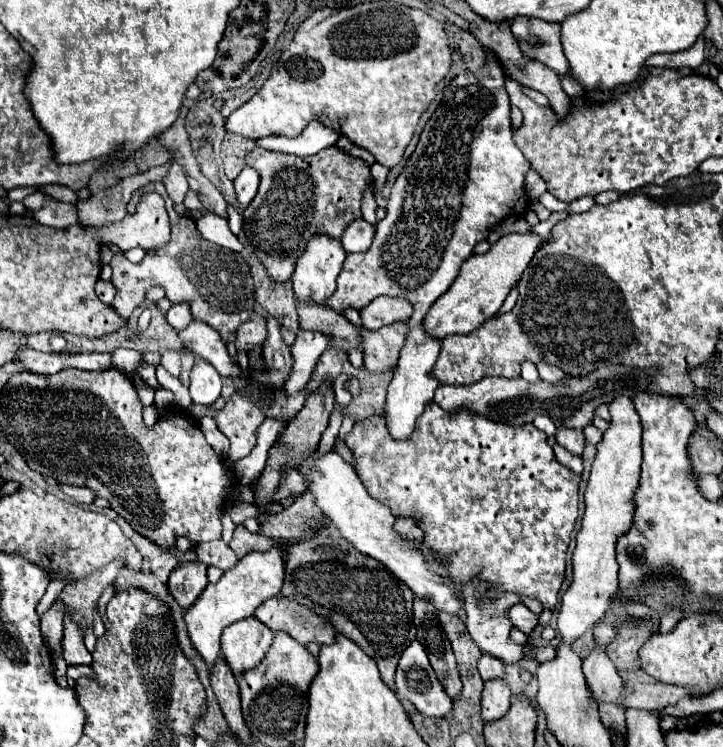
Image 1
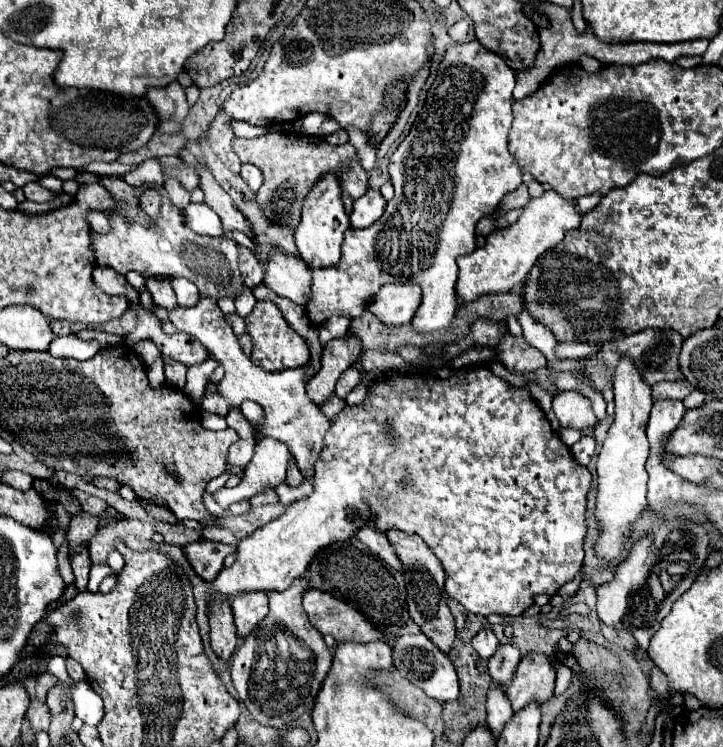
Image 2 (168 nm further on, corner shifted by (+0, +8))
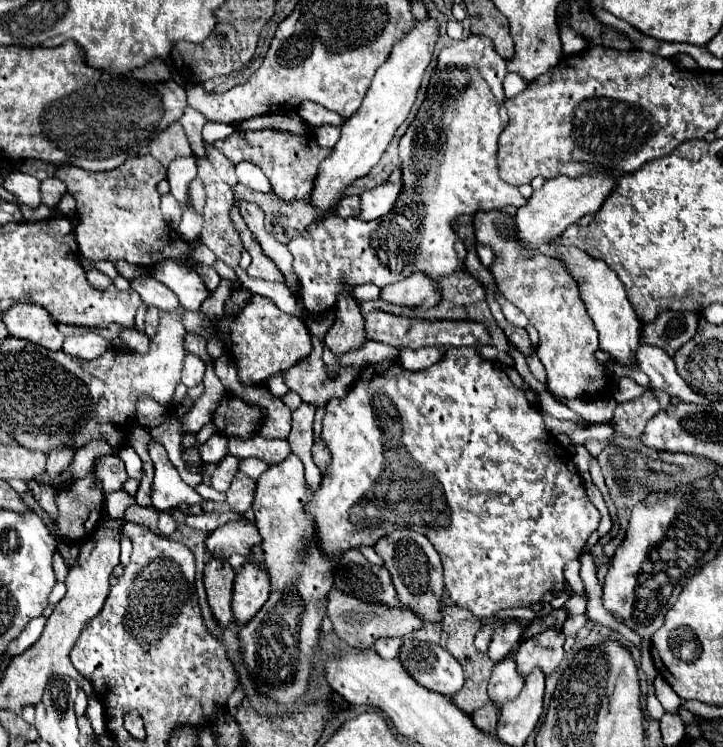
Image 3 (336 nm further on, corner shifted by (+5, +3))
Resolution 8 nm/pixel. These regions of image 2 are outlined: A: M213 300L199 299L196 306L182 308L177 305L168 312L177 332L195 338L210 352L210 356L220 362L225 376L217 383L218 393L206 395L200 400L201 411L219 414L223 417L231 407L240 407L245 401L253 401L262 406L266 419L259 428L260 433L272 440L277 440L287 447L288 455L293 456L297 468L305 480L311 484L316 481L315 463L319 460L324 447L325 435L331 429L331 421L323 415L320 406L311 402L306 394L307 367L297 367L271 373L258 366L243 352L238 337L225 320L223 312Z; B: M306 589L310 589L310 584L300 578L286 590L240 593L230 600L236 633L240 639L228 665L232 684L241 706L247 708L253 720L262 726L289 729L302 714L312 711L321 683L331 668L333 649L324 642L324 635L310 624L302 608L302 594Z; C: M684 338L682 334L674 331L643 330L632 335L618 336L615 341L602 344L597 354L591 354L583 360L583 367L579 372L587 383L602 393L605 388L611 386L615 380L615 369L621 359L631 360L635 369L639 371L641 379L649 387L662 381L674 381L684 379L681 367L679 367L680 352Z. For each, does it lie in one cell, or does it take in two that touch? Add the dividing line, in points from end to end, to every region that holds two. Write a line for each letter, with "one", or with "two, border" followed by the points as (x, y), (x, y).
A: one
B: two, border (267, 593), (267, 615), (240, 640)
C: one

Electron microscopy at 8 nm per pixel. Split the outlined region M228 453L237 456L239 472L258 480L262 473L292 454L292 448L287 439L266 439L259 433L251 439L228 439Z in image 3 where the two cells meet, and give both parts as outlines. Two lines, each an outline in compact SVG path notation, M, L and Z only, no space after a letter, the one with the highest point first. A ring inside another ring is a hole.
M259 433L251 439L228 439L228 453L232 456L261 458L269 465L275 465L292 454L292 448L287 439L266 439Z
M241 457L239 461L239 472L245 473L248 477L258 480L262 473L269 469L269 462L256 457Z

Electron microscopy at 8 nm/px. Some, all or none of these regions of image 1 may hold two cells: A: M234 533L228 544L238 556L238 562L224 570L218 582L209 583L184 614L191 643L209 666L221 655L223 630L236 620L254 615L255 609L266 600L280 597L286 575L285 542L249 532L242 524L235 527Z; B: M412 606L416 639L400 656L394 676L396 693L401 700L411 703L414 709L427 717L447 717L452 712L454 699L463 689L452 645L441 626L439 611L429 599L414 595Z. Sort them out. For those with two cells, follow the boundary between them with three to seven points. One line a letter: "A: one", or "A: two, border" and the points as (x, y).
A: two, border (280, 542), (265, 551), (248, 551), (238, 559)
B: two, border (416, 638), (424, 647), (430, 666), (440, 684), (453, 699)

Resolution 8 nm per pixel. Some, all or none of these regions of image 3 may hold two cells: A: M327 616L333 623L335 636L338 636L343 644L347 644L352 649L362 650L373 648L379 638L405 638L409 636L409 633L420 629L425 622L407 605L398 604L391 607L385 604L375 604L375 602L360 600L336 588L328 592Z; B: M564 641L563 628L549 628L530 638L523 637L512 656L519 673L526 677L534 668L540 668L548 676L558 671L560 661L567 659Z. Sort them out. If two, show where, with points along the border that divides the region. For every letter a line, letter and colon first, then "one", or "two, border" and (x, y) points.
A: one
B: one

